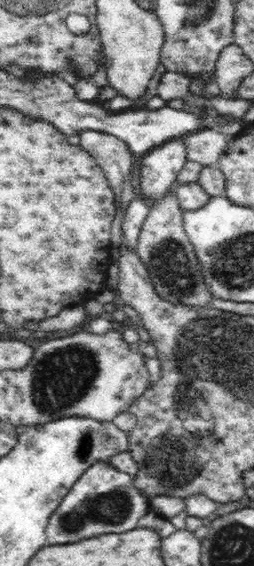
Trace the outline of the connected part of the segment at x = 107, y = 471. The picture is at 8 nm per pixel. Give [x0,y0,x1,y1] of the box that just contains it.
[46,462,151,545]

